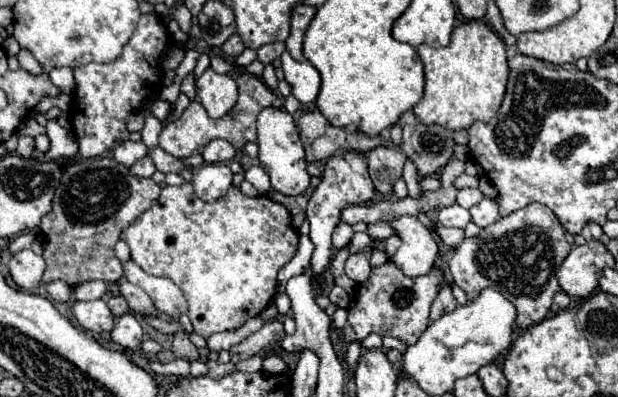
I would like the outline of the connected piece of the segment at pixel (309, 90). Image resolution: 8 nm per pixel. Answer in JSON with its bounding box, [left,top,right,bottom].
[282,52,320,106]

